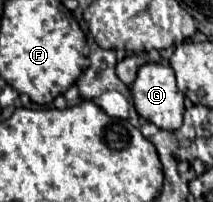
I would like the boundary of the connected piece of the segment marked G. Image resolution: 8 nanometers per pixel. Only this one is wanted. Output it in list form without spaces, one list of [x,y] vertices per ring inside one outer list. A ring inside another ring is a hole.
[[[155,62],[143,64],[137,72],[135,82],[131,84],[131,96],[133,96],[137,114],[143,116],[145,120],[153,122],[161,130],[177,130],[182,125],[185,96],[179,92],[179,88],[175,84],[175,72],[171,66],[163,66],[163,64],[155,64]]]

